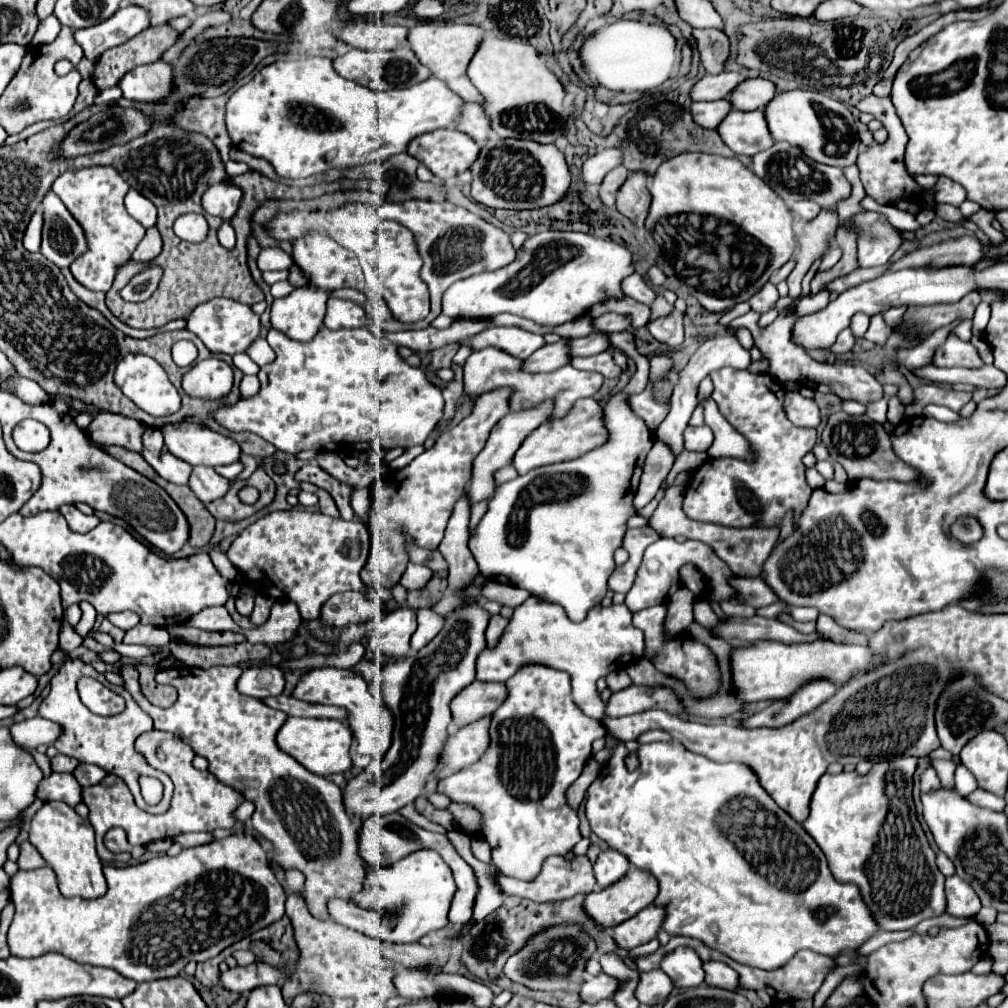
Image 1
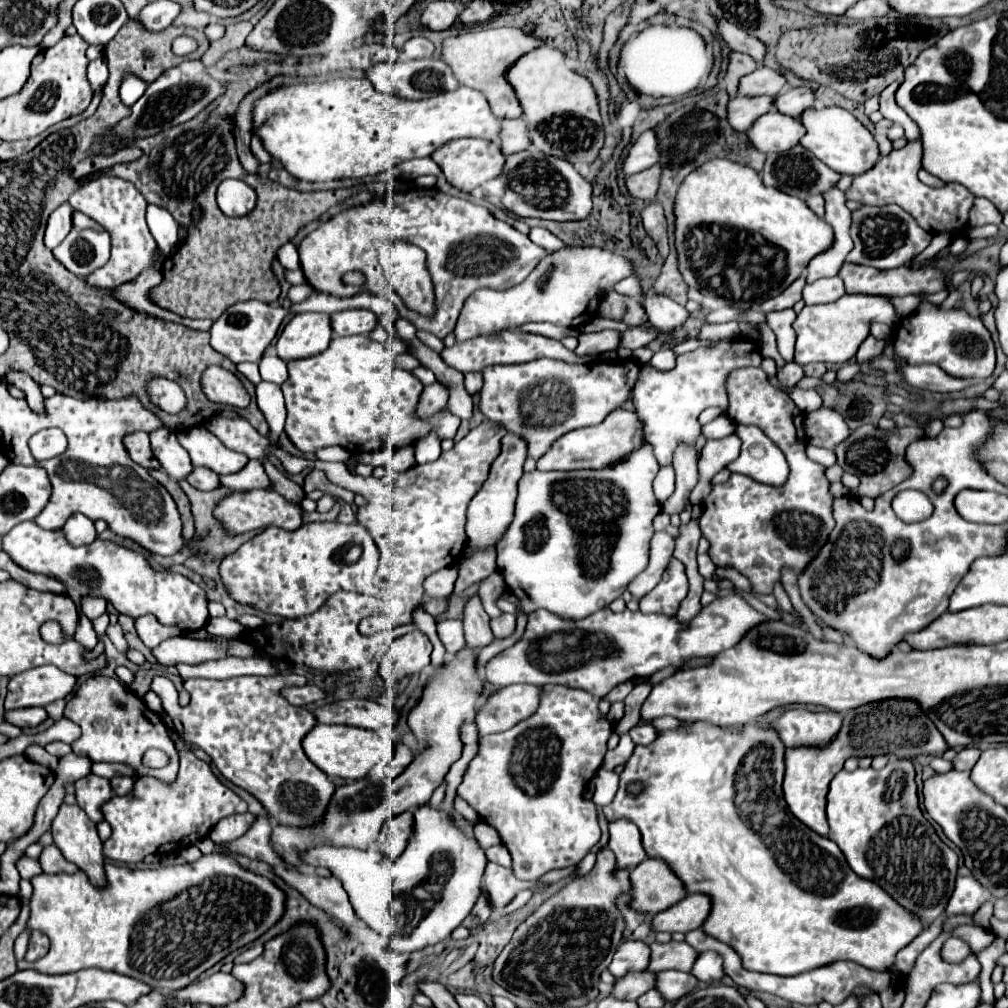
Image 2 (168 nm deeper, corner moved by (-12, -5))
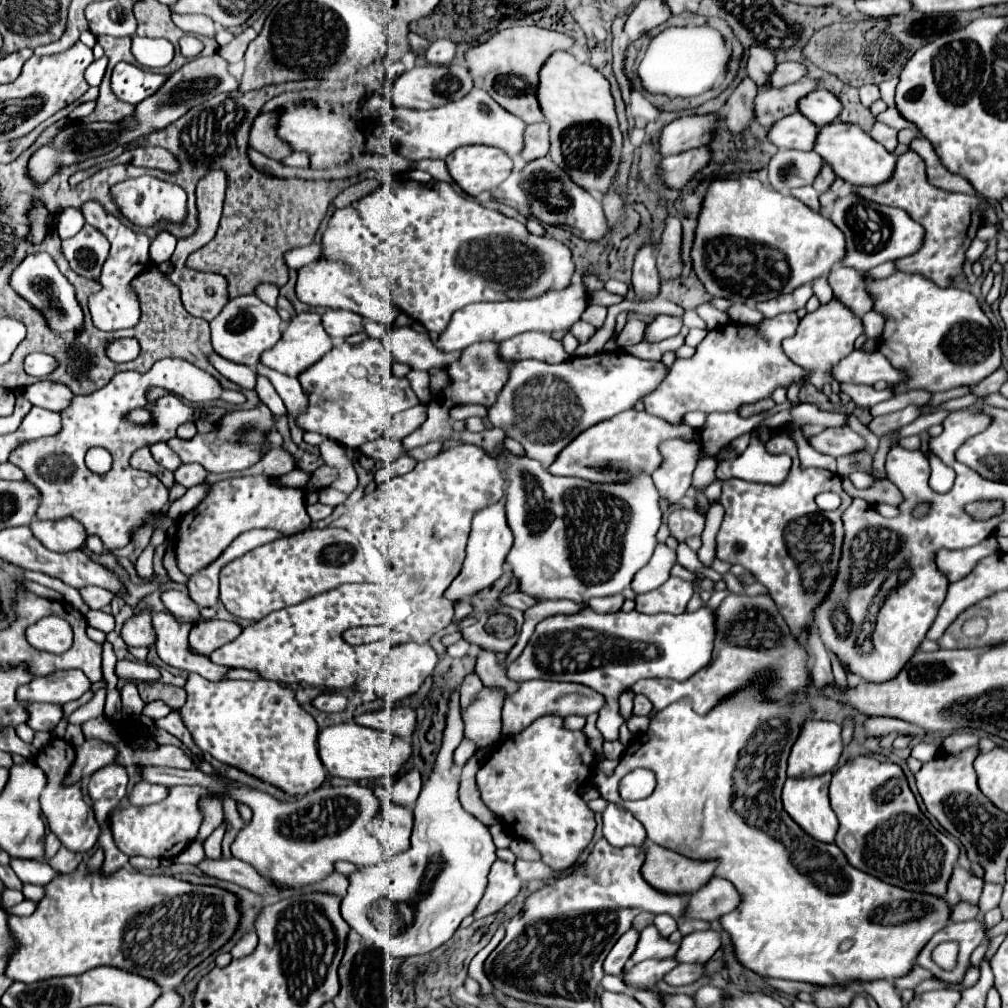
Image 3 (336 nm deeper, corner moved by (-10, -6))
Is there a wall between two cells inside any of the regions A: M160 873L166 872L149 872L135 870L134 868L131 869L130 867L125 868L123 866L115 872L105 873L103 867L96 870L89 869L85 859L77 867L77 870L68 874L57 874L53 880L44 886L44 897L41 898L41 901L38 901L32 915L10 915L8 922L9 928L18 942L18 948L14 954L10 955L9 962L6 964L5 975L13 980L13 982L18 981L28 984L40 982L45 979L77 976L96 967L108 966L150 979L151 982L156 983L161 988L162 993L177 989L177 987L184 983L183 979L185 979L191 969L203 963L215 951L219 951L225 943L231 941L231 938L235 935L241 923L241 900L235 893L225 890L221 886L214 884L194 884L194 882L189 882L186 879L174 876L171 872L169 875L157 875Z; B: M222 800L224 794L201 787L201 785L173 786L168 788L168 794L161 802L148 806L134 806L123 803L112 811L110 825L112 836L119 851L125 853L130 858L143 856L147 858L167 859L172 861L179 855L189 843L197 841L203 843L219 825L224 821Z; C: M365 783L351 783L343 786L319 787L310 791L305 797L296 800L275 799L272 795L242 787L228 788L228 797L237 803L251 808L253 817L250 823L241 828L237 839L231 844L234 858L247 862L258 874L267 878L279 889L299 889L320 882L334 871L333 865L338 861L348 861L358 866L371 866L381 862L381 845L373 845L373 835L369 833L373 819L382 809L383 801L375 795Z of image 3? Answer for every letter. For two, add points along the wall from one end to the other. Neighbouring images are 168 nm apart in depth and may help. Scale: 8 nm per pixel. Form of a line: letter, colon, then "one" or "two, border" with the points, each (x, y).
A: one
B: two, border (220, 801), (207, 796), (199, 804), (202, 810), (202, 822), (194, 839)
C: one

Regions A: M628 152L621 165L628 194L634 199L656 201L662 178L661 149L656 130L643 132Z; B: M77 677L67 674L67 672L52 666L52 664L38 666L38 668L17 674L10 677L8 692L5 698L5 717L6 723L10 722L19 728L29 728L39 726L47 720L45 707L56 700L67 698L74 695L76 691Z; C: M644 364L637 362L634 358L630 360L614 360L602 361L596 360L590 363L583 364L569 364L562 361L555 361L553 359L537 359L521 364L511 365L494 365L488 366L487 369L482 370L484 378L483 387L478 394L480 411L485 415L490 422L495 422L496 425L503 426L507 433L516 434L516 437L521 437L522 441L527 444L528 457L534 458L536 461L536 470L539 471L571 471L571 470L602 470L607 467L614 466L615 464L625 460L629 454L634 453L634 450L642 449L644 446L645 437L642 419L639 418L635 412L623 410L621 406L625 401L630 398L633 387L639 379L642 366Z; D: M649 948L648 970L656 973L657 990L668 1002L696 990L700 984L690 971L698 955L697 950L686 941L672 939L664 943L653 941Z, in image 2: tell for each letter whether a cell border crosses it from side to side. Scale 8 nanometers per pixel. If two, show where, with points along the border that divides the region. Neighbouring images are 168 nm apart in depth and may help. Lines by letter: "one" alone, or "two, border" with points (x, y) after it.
A: two, border (659, 163), (657, 162), (635, 173), (630, 173), (626, 177)
B: two, border (44, 707), (29, 706), (5, 711)
C: two, border (620, 408), (615, 409), (598, 424), (572, 429), (563, 434), (536, 461)
D: two, border (689, 972), (679, 969), (665, 969), (656, 973)

